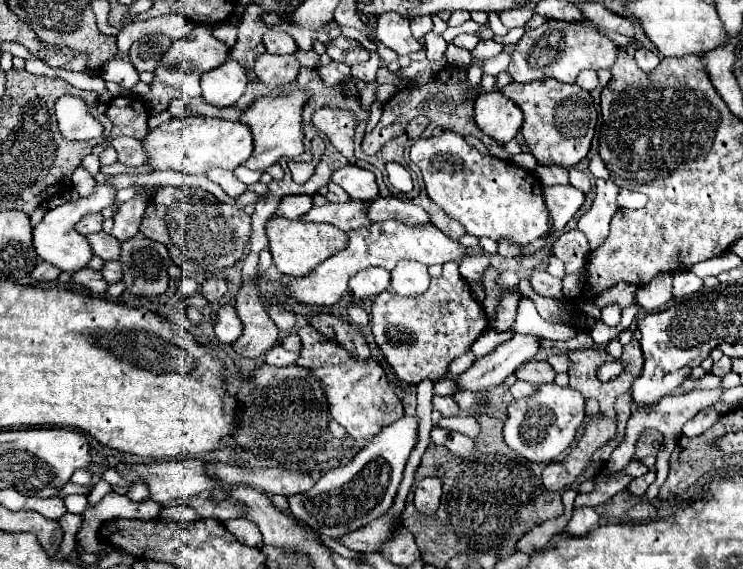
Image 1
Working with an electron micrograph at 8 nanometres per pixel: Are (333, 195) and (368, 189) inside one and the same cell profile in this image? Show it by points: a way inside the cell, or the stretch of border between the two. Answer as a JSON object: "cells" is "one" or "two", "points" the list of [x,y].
{"cells":"two","points":[[331,180],[336,185],[340,185],[351,198]]}

